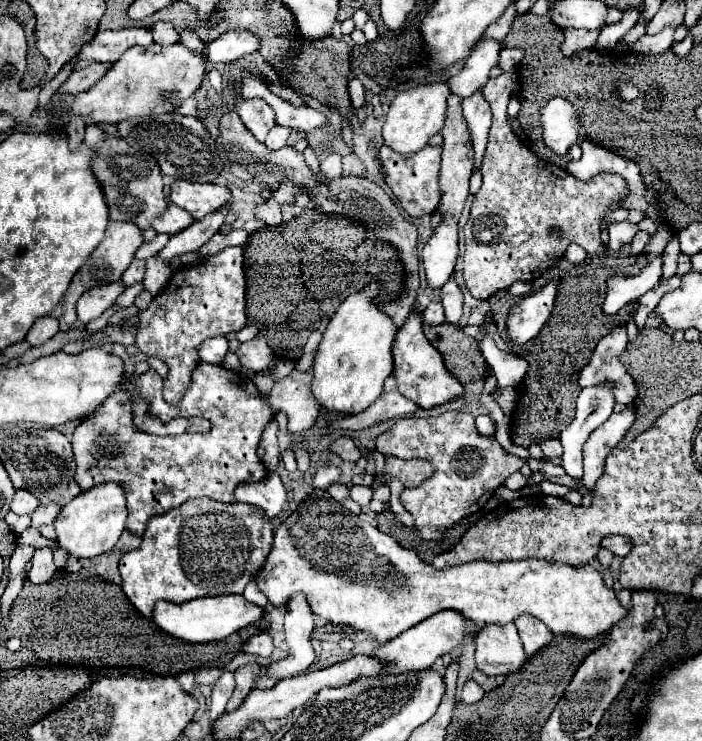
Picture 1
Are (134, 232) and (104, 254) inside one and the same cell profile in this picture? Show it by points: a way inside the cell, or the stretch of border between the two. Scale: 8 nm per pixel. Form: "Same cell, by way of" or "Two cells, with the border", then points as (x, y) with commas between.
Same cell, by way of (105, 255)

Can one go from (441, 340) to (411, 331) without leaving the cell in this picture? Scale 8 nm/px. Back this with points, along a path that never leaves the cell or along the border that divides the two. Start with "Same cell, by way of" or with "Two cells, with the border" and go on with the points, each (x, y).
Two cells, with the border (423, 323), (424, 336), (443, 356), (447, 371), (456, 380), (459, 380), (459, 383), (464, 385)

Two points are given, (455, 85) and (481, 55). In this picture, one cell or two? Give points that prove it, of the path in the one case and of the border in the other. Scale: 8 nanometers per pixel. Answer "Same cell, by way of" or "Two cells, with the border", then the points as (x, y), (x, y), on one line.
Same cell, by way of (465, 78)

